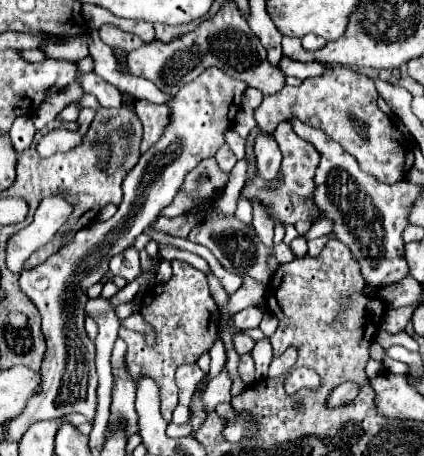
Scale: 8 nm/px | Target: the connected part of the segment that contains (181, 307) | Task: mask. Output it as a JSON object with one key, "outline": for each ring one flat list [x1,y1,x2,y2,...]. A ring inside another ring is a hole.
{"outline":[[173,260,171,265,173,267,171,280,165,284,151,286,139,310,143,320,155,330,155,344,149,346,143,334,137,334,125,328,121,328,119,332,119,336,129,344,127,366,133,378,137,380,139,374,151,374,155,382,159,382,161,414,167,422,171,422,171,414,177,406,175,370,181,364,195,364,197,358,213,346,217,330,219,330,219,310,209,294,207,276,203,272,197,272,197,268,179,260],[185,296,191,296,191,300,185,300],[209,326,211,326,211,332,209,332]]}

